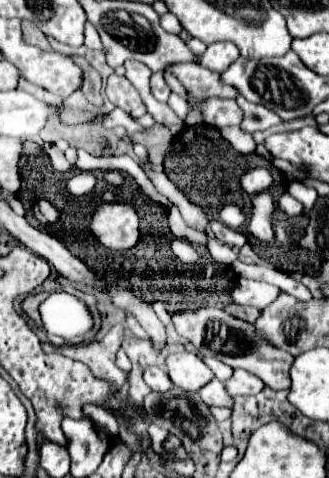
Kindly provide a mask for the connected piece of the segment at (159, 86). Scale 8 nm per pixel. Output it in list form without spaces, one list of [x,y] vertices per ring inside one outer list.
[[[156,73],[156,79],[154,79],[154,75],[152,75],[150,85],[152,85],[152,95],[154,95],[158,101],[168,101],[168,97],[170,97],[170,87],[168,87],[166,81],[164,81],[164,73]]]

